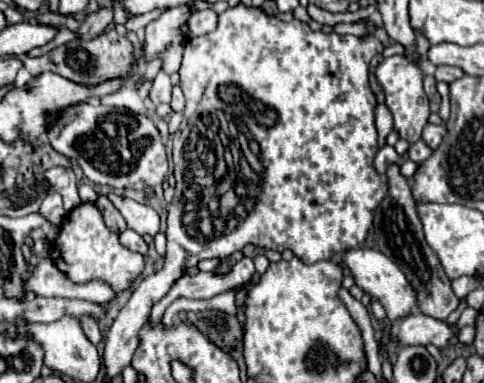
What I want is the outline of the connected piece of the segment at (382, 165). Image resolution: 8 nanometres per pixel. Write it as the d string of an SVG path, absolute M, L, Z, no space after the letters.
M385 144L385 146L377 152L377 156L375 156L375 168L377 168L377 172L379 172L379 174L385 174L387 166L389 166L389 164L397 164L399 158L401 158L401 156L395 152L395 148Z

